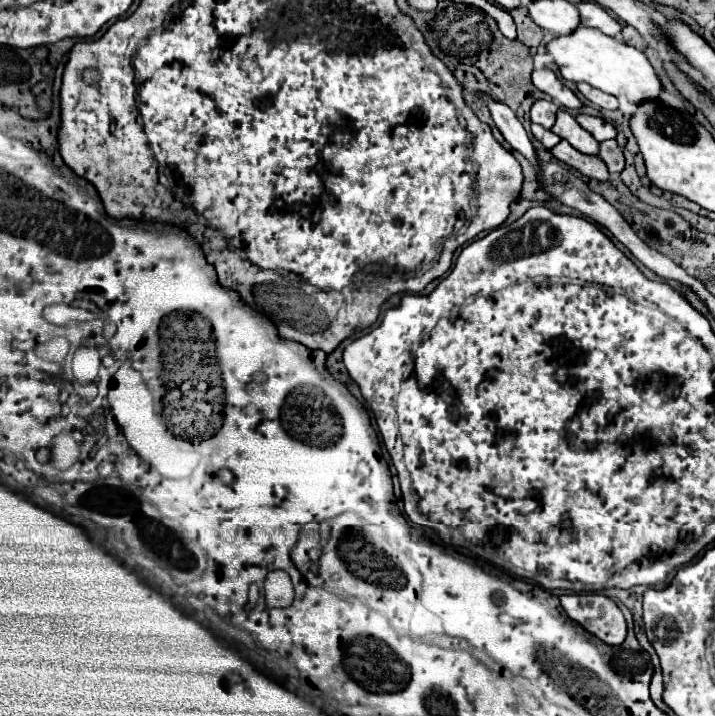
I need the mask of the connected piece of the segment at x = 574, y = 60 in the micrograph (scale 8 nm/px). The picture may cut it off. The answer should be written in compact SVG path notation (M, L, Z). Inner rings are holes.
M578 25L572 33L554 37L546 45L546 51L548 55L554 57L554 63L558 65L566 81L574 81L574 83L584 81L604 93L616 97L624 95L630 103L640 103L644 99L658 99L660 79L654 73L654 67L648 63L646 55L636 47L618 41L616 37L608 37L600 33L598 29Z

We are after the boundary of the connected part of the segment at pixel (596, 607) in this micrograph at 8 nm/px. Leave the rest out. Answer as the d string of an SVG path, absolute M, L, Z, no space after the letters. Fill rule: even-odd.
M562 595L560 603L570 619L608 645L622 645L626 621L618 605L604 595Z

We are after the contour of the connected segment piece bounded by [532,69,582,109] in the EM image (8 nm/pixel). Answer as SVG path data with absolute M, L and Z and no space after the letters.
M534 69L532 83L546 95L550 95L556 103L568 109L578 109L582 103L580 99L550 71L550 69Z

